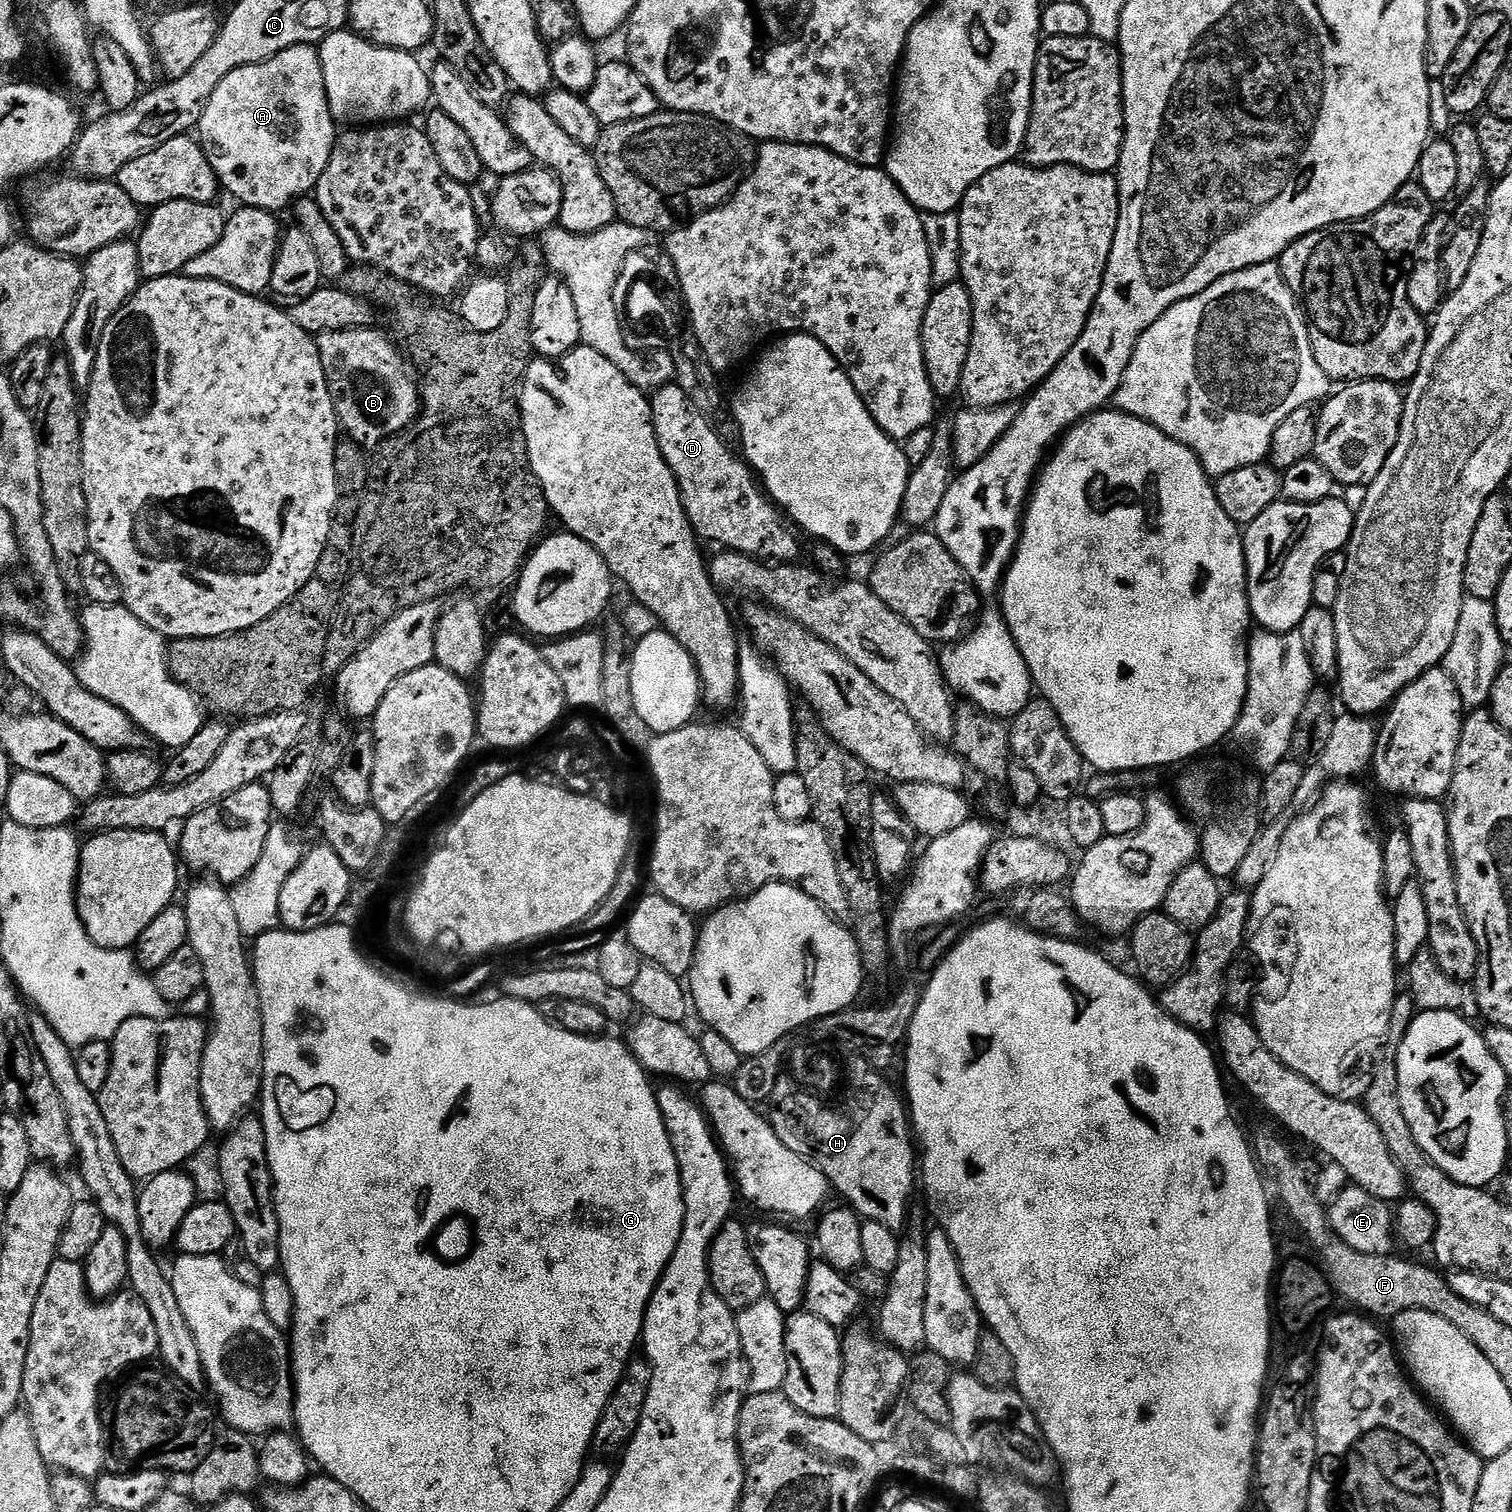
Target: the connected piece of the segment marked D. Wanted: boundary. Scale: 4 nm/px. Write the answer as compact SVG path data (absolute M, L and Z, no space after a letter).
M676 383L655 389L651 393L650 403L652 425L662 458L676 475L684 509L697 537L704 542L713 540L720 544L716 546L721 549L741 552L744 556L764 562L799 561L797 533L780 521L781 513L777 505L758 487L747 463L720 441L719 434L708 425L711 424L709 417L687 400L686 394Z

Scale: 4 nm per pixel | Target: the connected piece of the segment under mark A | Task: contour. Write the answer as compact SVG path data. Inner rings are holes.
M311 44L290 46L290 50L282 50L269 60L226 74L204 103L198 125L199 142L221 189L240 200L236 202L245 208L260 208L273 214L279 213L279 208L287 209L315 189L322 170L326 170L326 162L330 162L337 135L338 125L326 98L320 54Z

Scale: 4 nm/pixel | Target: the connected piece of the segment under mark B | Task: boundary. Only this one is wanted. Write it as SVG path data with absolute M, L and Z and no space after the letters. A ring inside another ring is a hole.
M347 328L341 332L321 332L315 337L343 435L365 450L375 450L382 441L399 437L415 422L422 407L417 381L401 349L374 329Z

